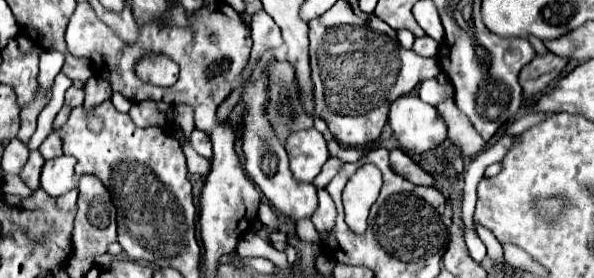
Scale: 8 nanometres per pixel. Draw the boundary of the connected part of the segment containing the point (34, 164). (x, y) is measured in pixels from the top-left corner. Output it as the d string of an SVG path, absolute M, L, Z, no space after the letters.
M31 151L27 163L23 165L23 169L21 169L21 173L19 173L21 181L23 181L31 191L39 189L39 175L41 175L43 163L45 163L45 159L41 157L41 153L39 153L39 151Z

